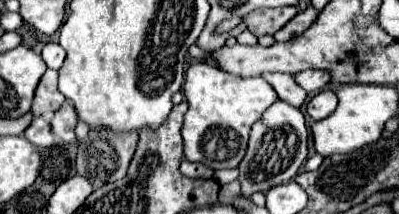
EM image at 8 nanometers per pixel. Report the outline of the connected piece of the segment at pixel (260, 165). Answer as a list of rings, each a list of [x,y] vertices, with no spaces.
[[[277,100],[257,124],[253,124],[251,140],[243,162],[239,164],[239,182],[243,196],[251,196],[253,192],[267,192],[281,182],[289,182],[299,174],[299,168],[307,160],[307,126],[305,116],[299,108]]]

